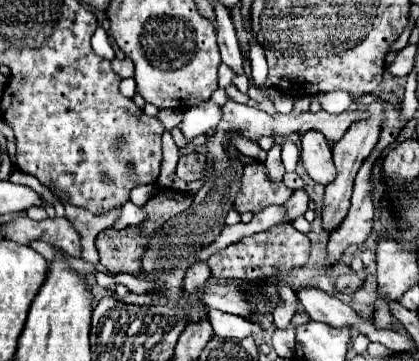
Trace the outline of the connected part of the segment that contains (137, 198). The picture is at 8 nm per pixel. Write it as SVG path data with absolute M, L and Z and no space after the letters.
M148 184L148 186L136 186L132 192L130 192L130 200L134 202L134 204L138 204L138 206L142 206L142 204L146 204L148 200L150 200L150 196L156 192L156 186L152 186L152 184Z

